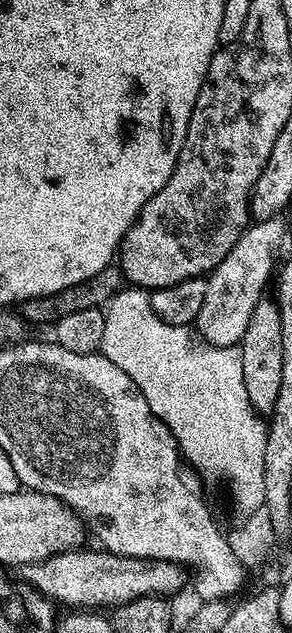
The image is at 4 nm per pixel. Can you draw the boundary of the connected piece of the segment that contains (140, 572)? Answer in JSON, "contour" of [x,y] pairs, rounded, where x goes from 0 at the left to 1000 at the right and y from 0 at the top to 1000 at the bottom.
{"contour":[[[295,866],[195,875],[154,888],[130,888],[96,902],[110,930],[154,940],[158,946],[212,951],[236,961],[360,961],[346,957],[414,957],[507,938],[606,938],[620,932],[623,896],[599,888],[514,888],[503,882],[414,882],[401,875]]]}

